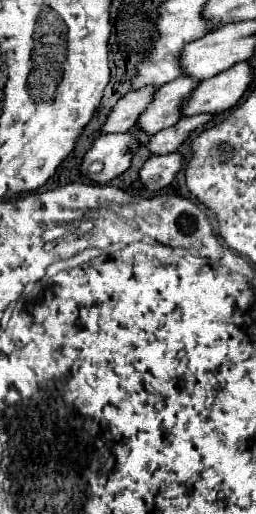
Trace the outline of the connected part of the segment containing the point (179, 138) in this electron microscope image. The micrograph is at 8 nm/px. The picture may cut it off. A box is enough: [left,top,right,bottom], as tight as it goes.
[147,115,215,155]

